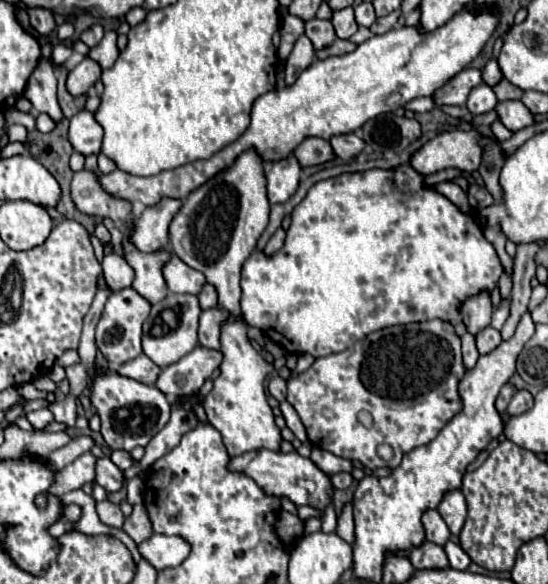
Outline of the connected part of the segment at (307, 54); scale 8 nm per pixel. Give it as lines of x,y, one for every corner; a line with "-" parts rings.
300,36
294,44
294,50
290,52
288,60
286,60
286,84
294,84
294,78
298,78
298,74
310,66
310,62
314,62
314,46
308,40
308,36

